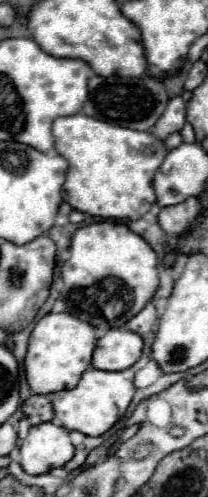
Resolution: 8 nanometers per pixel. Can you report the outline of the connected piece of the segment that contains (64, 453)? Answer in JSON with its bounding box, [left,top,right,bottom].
[20,422,74,474]

